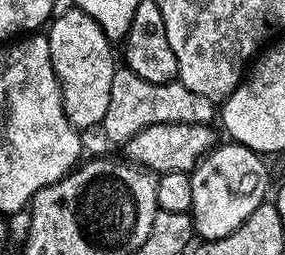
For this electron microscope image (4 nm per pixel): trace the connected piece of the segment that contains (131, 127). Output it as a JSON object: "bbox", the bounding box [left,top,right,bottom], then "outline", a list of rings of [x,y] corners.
{"bbox":[100,66,216,145],"outline":[[[125,66],[115,67],[112,74],[112,95],[108,101],[108,110],[104,113],[100,125],[112,143],[125,145],[140,130],[148,130],[148,126],[157,124],[210,124],[216,116],[215,101],[204,98],[204,94],[195,94],[188,86],[180,83],[157,84],[144,82],[134,71]]]}

